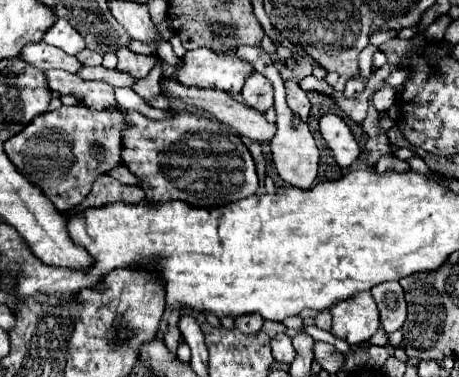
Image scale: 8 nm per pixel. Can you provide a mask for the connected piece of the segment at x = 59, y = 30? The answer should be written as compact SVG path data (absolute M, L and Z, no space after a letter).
M58 17L58 21L44 33L44 41L70 55L76 55L78 51L84 49L82 35L64 17Z

